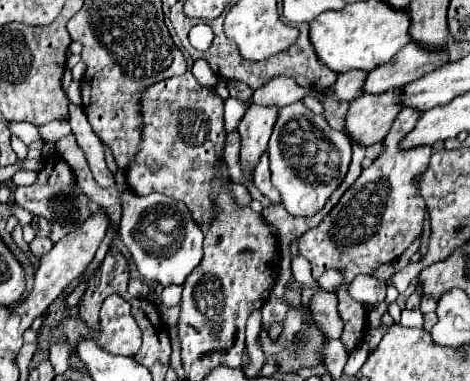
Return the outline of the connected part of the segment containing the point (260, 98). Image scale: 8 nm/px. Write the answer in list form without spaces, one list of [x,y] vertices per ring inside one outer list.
[[[277,76],[273,80],[269,80],[269,84],[265,84],[263,88],[257,88],[252,96],[252,101],[257,104],[279,104],[279,106],[287,106],[291,102],[297,102],[305,96],[311,95],[320,101],[323,94],[316,93],[306,88],[301,88],[299,84],[293,82],[293,78],[285,78],[285,76]]]

